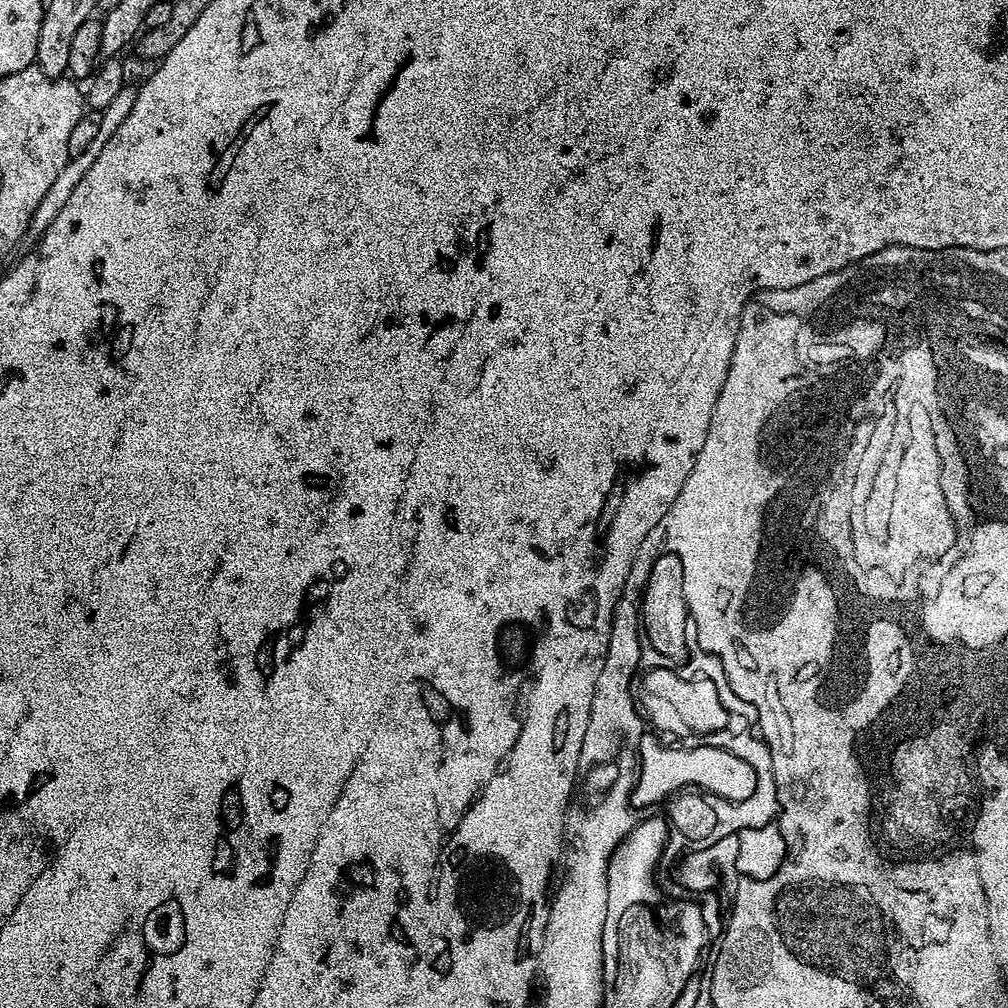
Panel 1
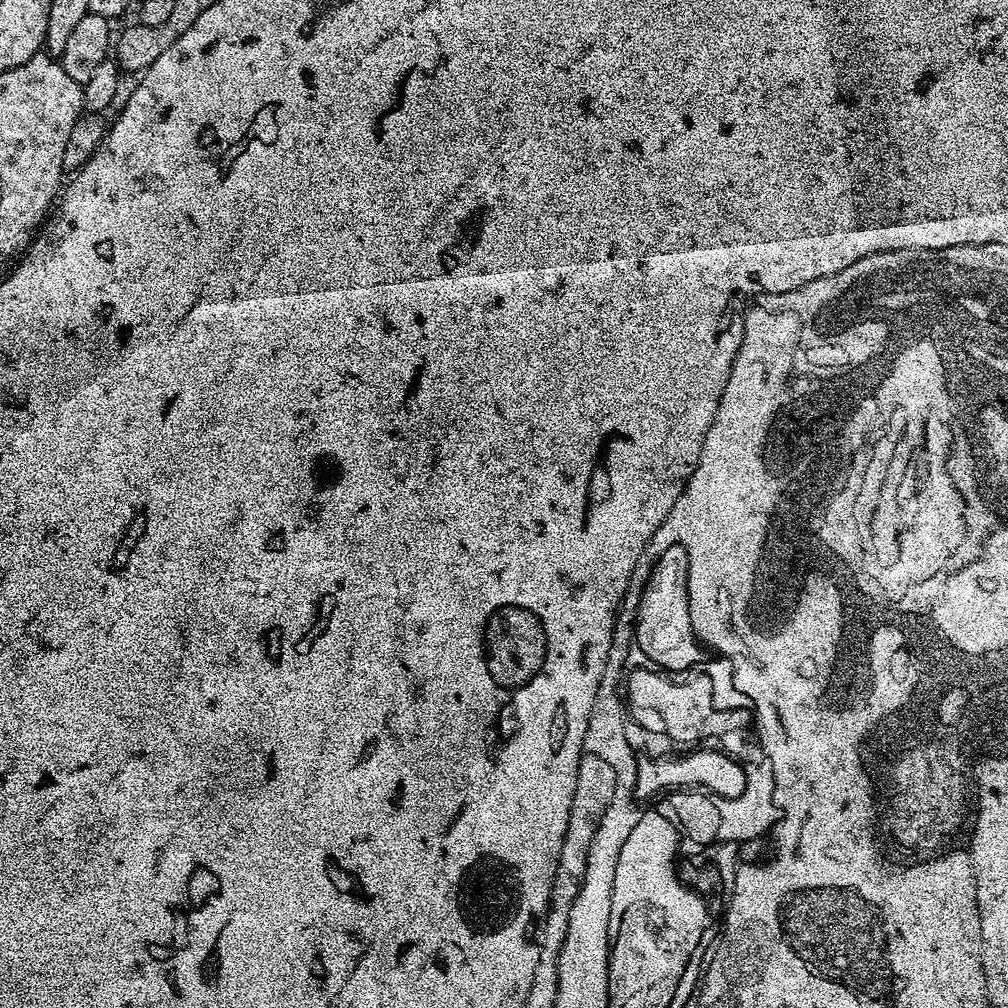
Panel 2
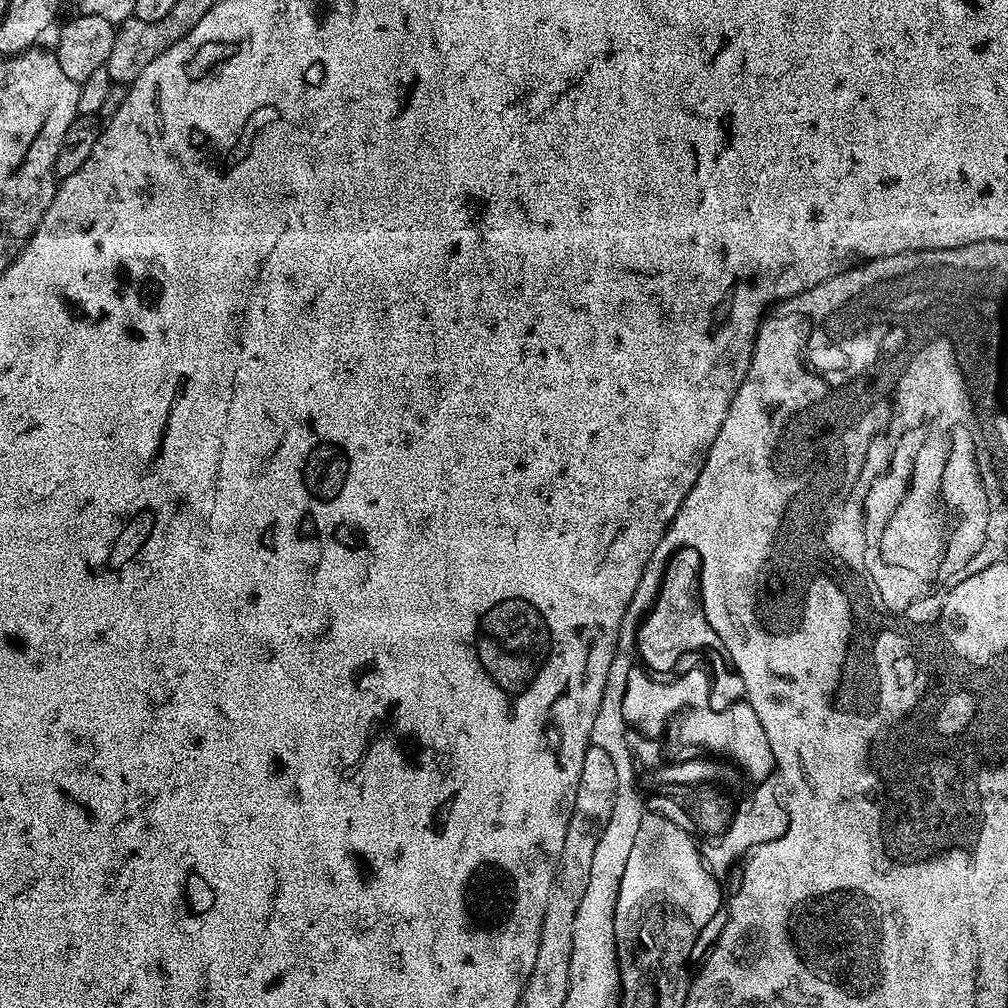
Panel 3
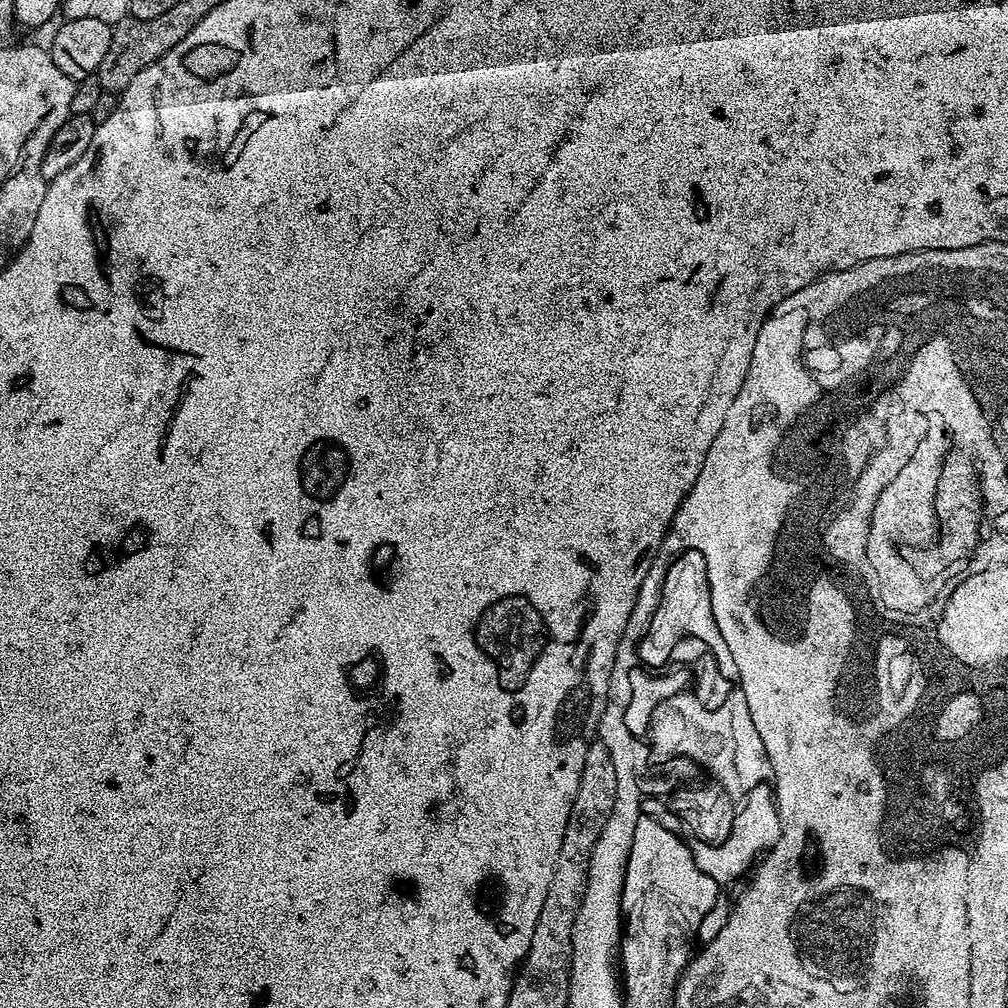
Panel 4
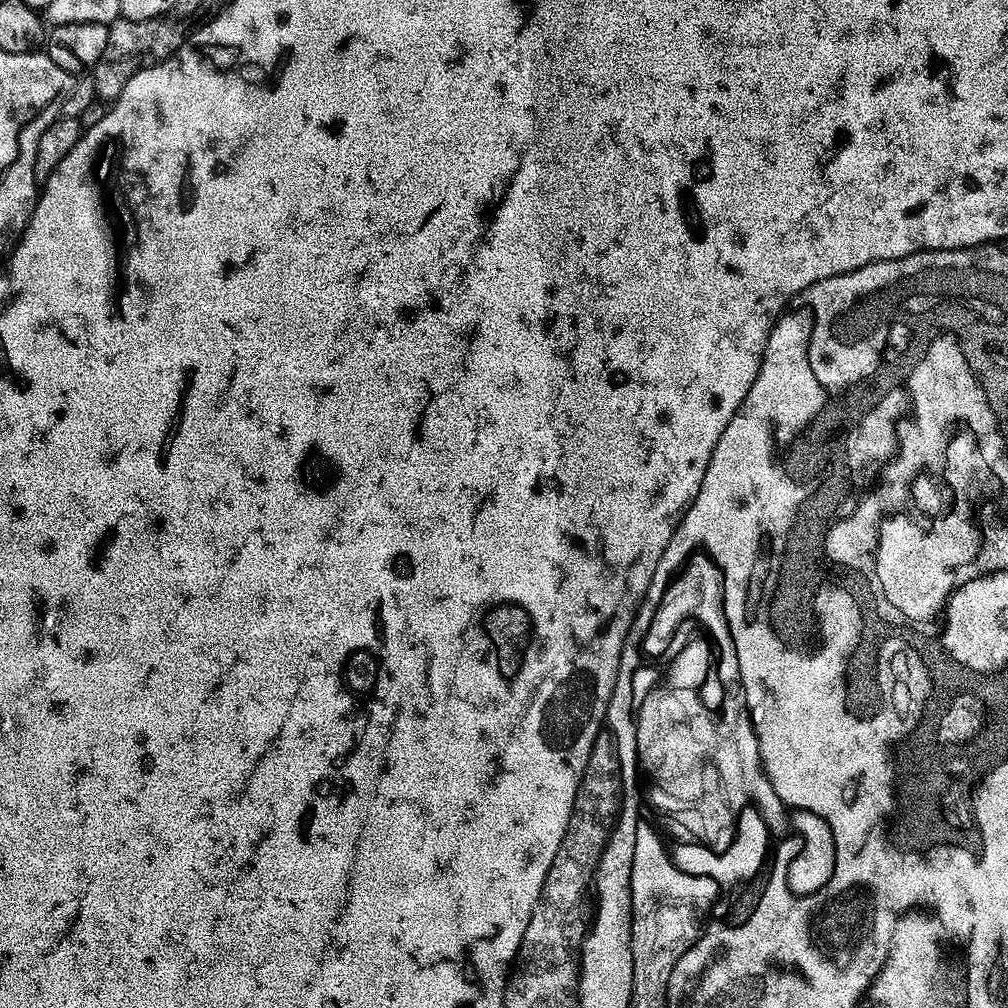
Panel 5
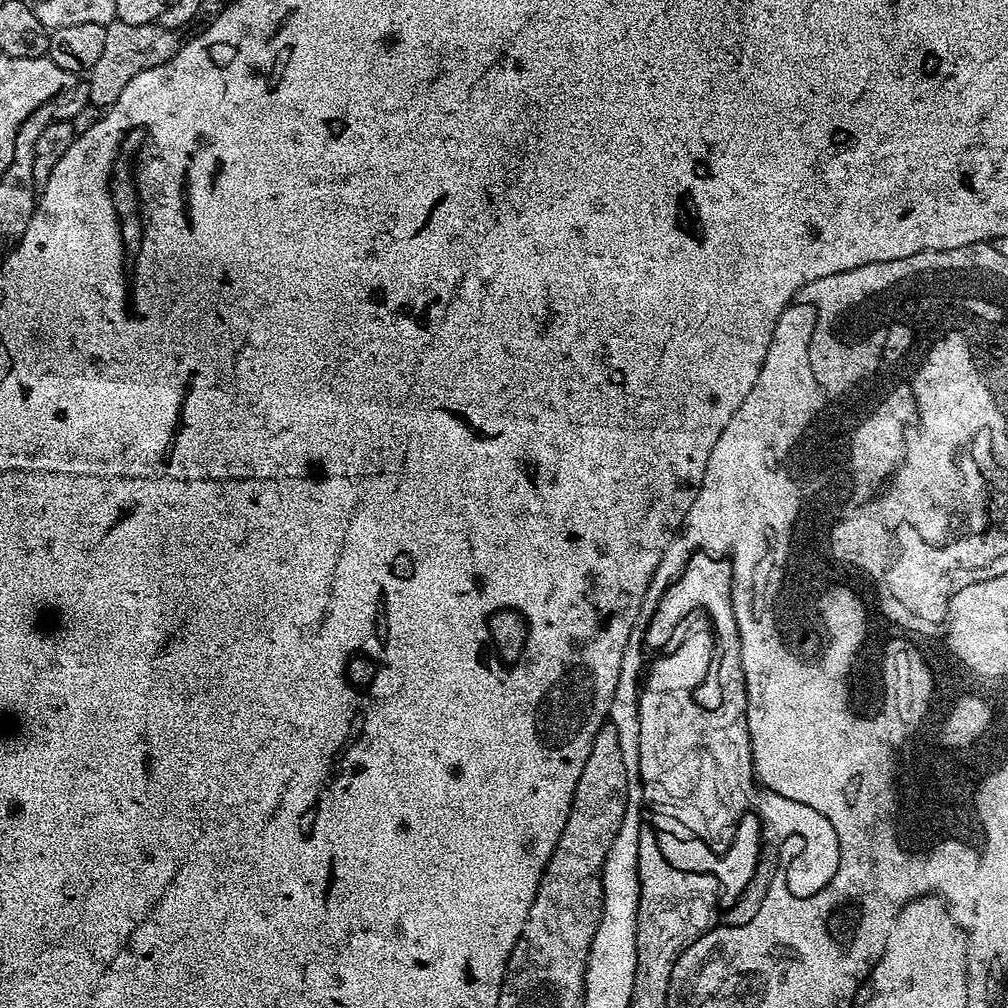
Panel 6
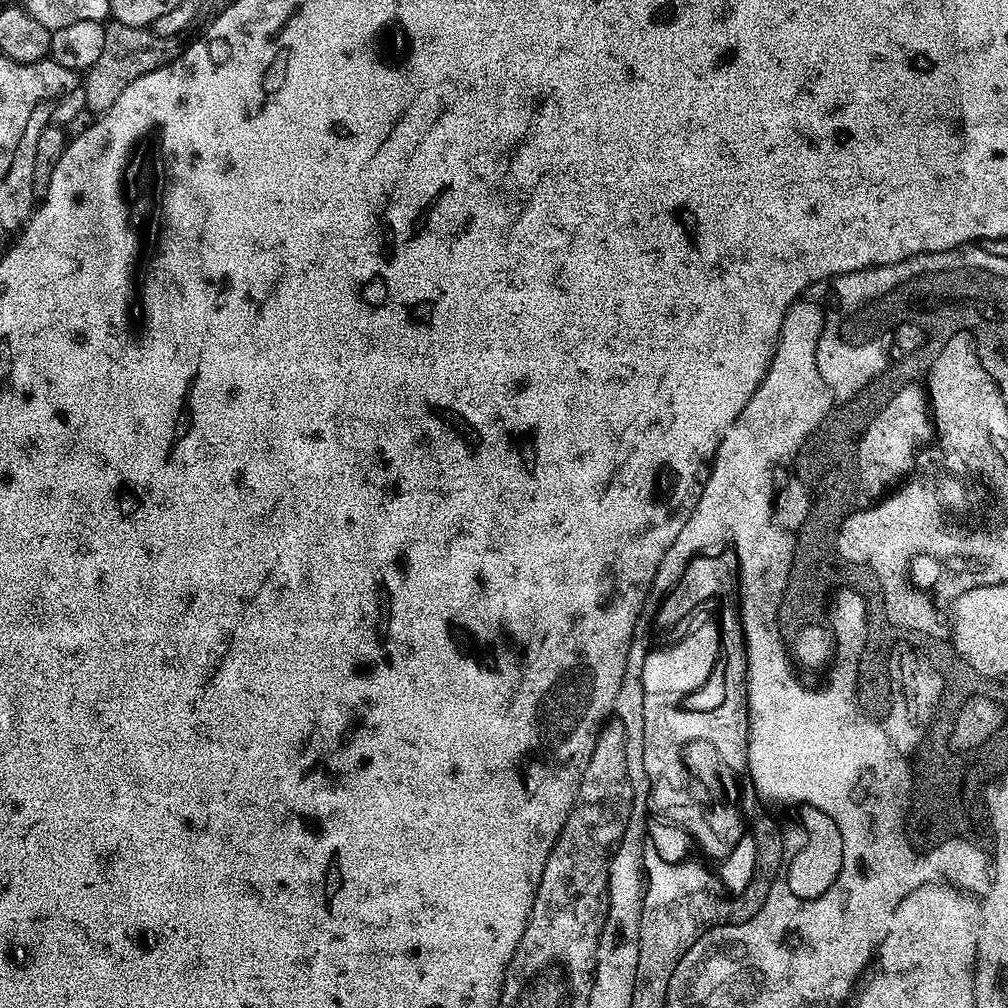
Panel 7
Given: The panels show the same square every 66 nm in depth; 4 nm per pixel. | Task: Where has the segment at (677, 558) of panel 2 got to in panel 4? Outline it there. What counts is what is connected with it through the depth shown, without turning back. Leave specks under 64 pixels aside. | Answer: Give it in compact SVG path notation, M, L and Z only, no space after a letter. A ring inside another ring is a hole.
M690 552L682 560L674 562L674 568L670 570L666 582L660 583L660 594L654 601L656 618L650 628L650 638L644 632L640 642L636 642L636 650L642 656L646 656L646 660L664 660L682 632L694 632L694 634L710 640L710 632L716 632L716 628L714 628L710 610L708 610L708 594L690 594L690 592L702 592L702 590L706 590L702 558L700 558L700 554ZM658 624L662 624L664 628L656 628ZM656 632L658 632L658 636L654 636ZM662 636L666 636L664 642L660 642ZM662 650L666 650L666 652L662 652Z

